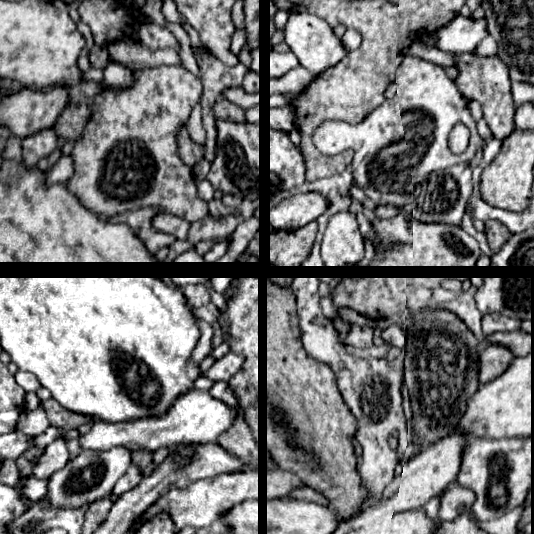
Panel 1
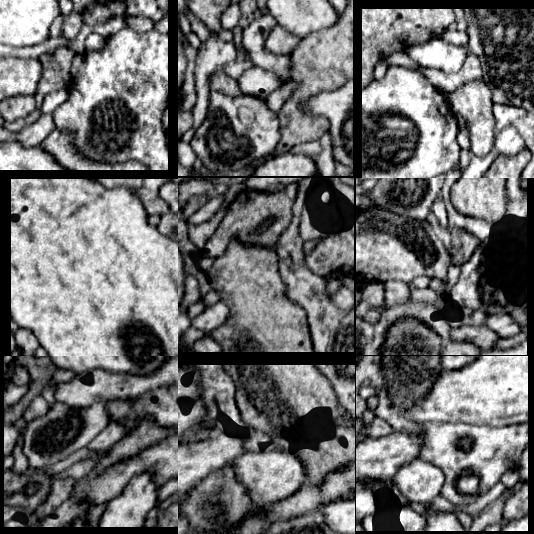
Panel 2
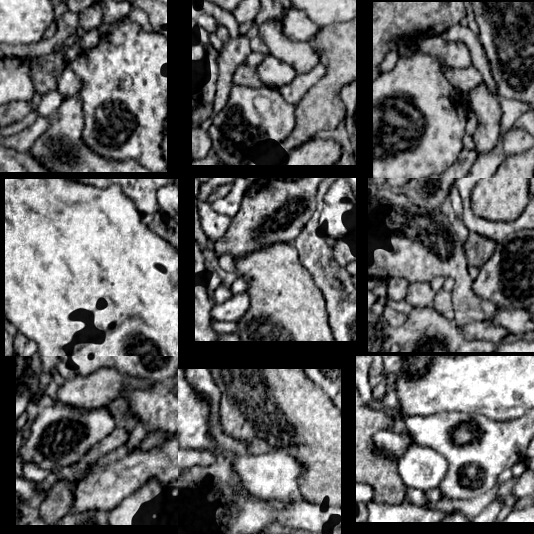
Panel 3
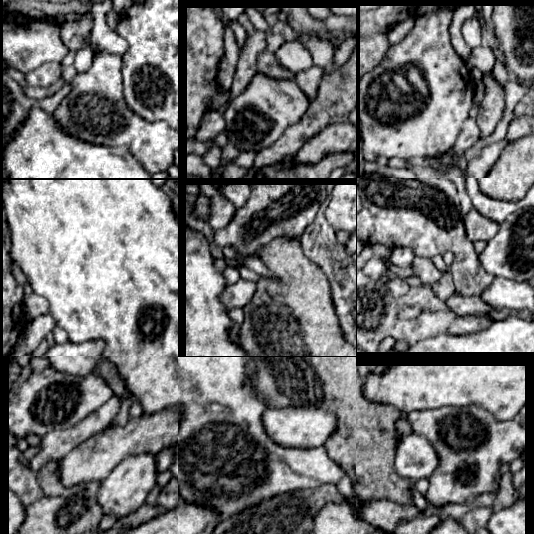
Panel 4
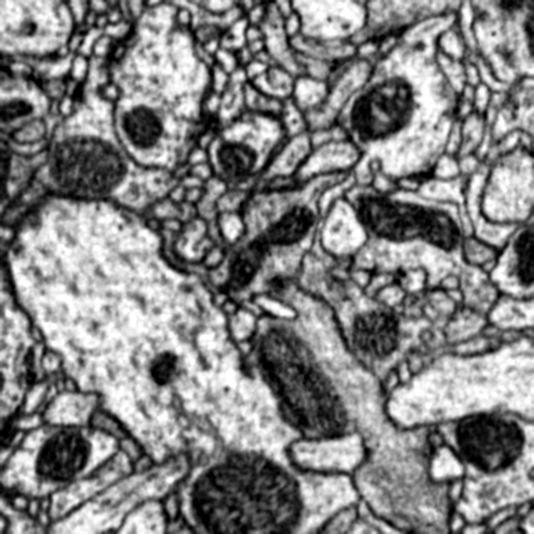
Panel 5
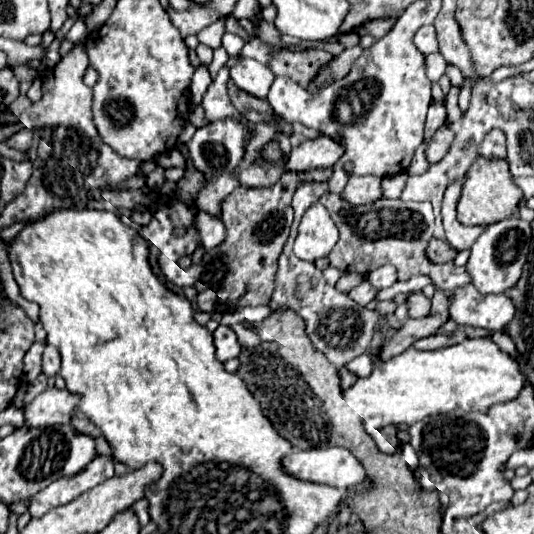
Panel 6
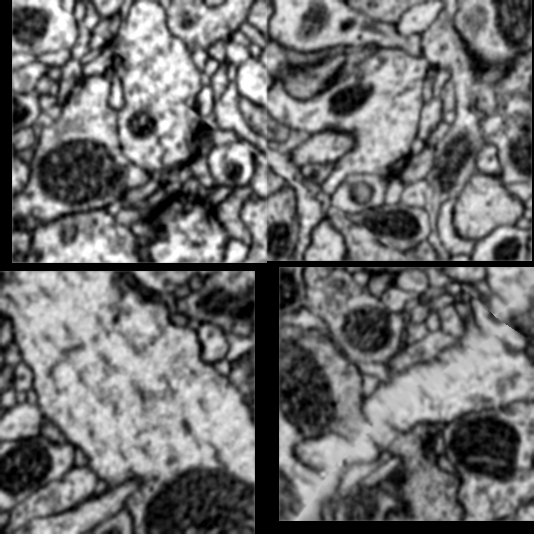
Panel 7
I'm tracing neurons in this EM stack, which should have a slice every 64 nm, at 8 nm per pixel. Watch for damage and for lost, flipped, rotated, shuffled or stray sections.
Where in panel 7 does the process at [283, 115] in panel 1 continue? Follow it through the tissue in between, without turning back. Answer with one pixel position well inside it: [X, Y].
[257, 83]

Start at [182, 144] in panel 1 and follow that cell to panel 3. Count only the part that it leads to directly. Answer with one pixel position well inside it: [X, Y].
[204, 112]

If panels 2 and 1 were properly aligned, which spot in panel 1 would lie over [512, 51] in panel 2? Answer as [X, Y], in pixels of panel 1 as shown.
[526, 32]

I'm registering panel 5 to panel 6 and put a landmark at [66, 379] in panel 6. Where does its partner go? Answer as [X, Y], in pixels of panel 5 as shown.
[72, 383]

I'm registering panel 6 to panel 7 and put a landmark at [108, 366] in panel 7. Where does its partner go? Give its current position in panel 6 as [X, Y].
[130, 358]

